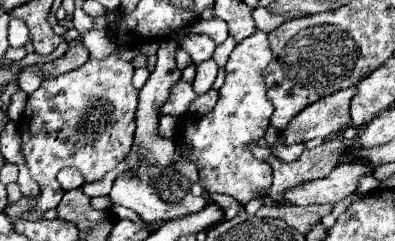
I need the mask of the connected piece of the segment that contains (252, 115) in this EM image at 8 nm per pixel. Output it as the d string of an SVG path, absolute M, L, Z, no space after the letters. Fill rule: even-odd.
M260 30L236 44L226 64L226 72L230 76L226 76L220 88L220 100L214 106L214 112L184 127L184 142L180 144L194 152L198 160L200 186L206 194L228 194L240 204L246 204L256 198L254 194L258 190L268 190L272 186L272 168L248 152L248 144L258 142L264 136L272 116L272 102L267 98L266 84L260 76L260 70L270 60L272 52L268 46L268 36Z

